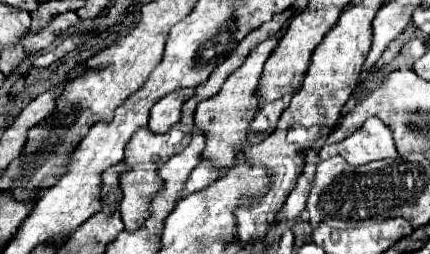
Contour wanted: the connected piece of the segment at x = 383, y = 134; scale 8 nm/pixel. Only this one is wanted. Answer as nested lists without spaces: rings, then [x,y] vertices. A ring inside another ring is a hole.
[[[369,117],[351,137],[341,143],[325,143],[319,151],[321,159],[341,155],[349,165],[367,165],[377,159],[399,157],[393,141],[393,131],[379,121],[379,117]]]

